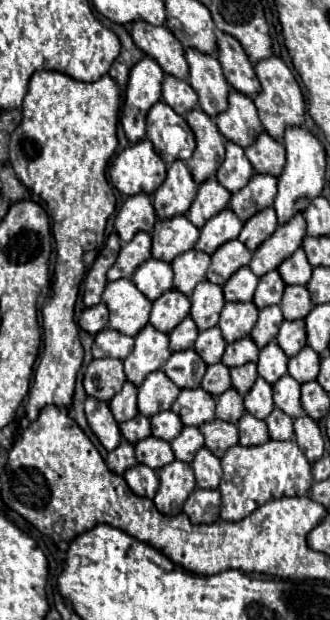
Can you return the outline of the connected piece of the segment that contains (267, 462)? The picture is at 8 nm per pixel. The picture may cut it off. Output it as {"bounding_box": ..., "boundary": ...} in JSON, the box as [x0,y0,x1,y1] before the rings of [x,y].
{"bounding_box":[221,440,313,522],"boundary":[[[269,440],[261,446],[231,446],[221,458],[221,520],[239,522],[273,498],[305,496],[313,484],[311,464],[293,440]]]}

